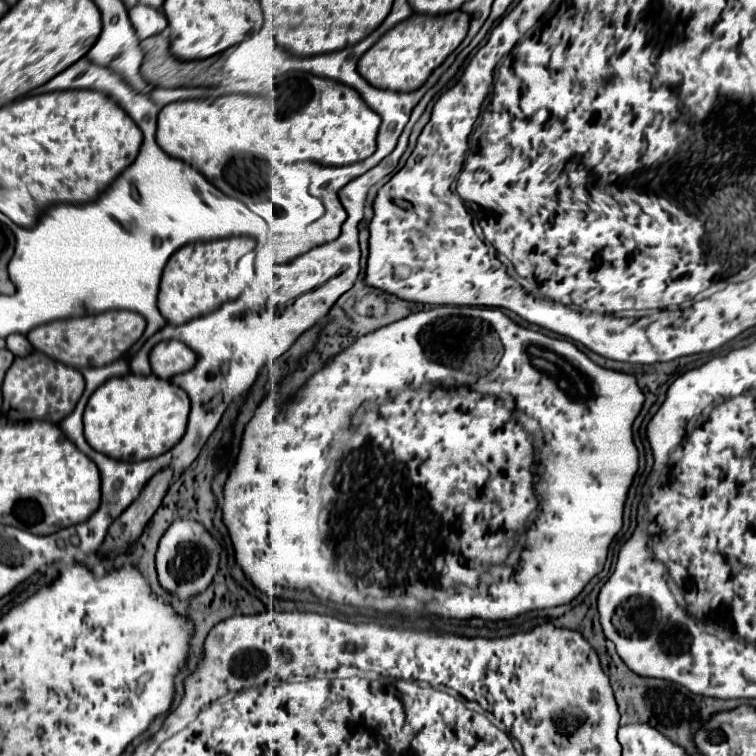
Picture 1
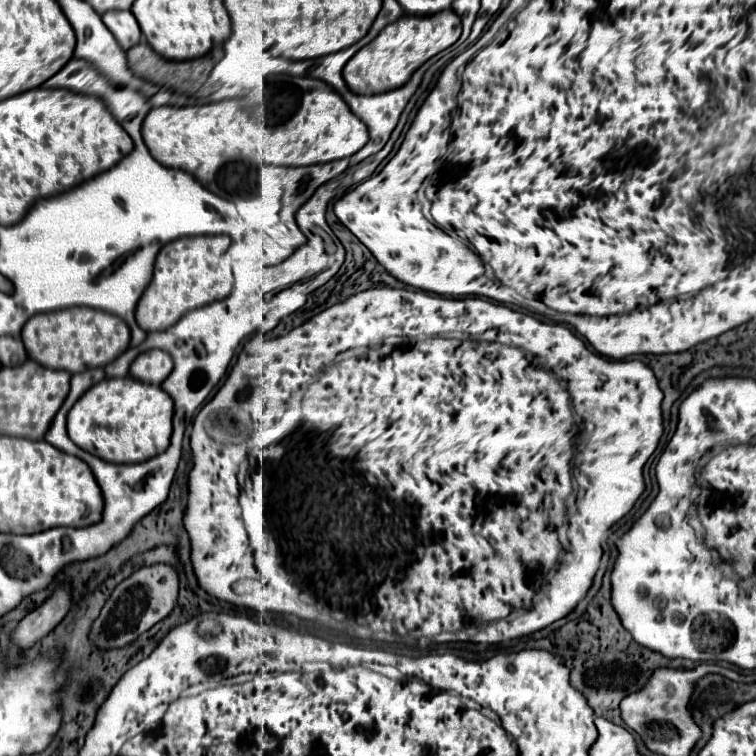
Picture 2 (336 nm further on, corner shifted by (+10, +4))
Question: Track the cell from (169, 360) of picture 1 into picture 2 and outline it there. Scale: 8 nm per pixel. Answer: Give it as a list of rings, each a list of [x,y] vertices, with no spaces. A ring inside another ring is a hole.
[[[150,349],[134,359],[134,363],[130,365],[130,375],[134,379],[160,385],[166,379],[166,375],[170,375],[172,367],[174,367],[174,361],[166,351]]]

